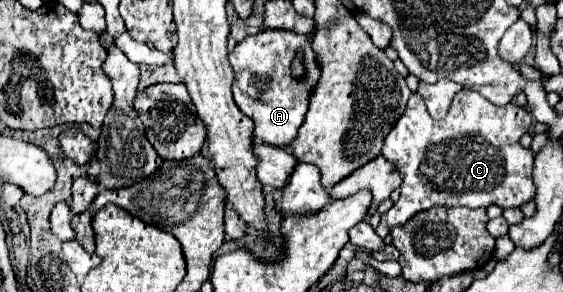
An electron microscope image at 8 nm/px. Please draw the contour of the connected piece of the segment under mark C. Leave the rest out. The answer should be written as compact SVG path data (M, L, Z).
M459 91L445 115L445 119L431 119L425 103L421 99L421 95L413 93L409 97L407 109L405 113L399 117L399 121L395 123L395 127L389 131L389 135L385 137L383 143L383 155L393 161L403 177L401 183L401 195L399 201L381 215L381 221L377 225L379 235L383 237L385 243L391 243L389 237L389 229L401 223L407 223L415 213L427 209L427 207L435 207L435 205L443 205L443 207L471 207L471 209L479 209L479 207L489 207L489 205L499 205L503 209L509 207L521 207L523 203L533 201L535 197L535 183L531 177L533 171L533 151L521 147L519 139L523 133L529 131L531 127L531 115L527 109L515 105L515 103L507 103L507 105L493 105L491 101L487 101L485 97L481 97L477 91Z

